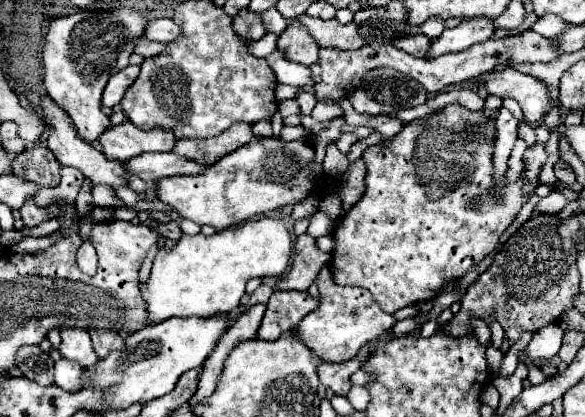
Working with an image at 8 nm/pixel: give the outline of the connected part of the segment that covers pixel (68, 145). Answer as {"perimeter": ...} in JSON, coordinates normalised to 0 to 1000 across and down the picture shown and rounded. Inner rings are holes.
{"perimeter":[[[80,228],[70,233],[70,261],[74,261],[74,281],[77,281],[80,300],[84,300],[80,353],[94,367],[94,376],[97,376],[97,386],[104,396],[118,396],[118,400],[135,405],[159,444],[169,444],[169,439],[186,444],[186,448],[214,448],[214,444],[221,444],[224,420],[217,415],[217,405],[210,405],[210,391],[183,381],[173,357],[166,357],[162,348],[149,348],[142,333],[135,333],[132,319],[128,319],[128,300],[121,290],[121,281],[104,257],[97,257],[87,242],[87,233],[80,233]]]}

